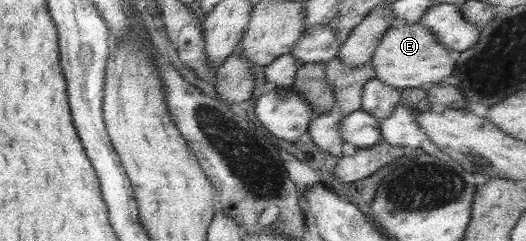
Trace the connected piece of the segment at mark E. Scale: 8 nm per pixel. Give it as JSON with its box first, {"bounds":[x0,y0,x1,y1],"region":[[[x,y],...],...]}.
{"bounds":[369,24,454,89],"region":[[[418,24],[394,25],[383,34],[369,59],[374,78],[398,89],[428,87],[442,82],[454,71],[454,54],[448,51],[432,34],[430,29]]]}

